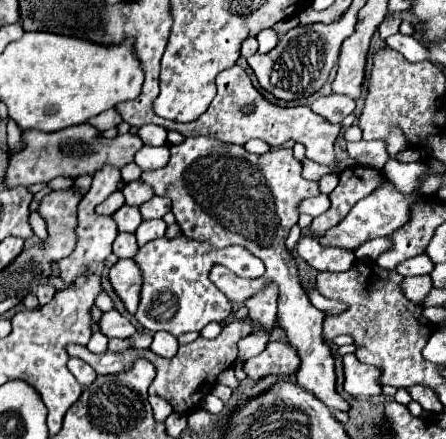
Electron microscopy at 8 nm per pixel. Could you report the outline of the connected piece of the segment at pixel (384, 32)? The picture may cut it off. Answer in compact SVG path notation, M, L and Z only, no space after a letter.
M389 19L389 21L383 21L383 23L379 25L380 38L385 39L385 37L395 35L395 33L399 31L399 25L401 25L401 21L399 21L399 19Z

